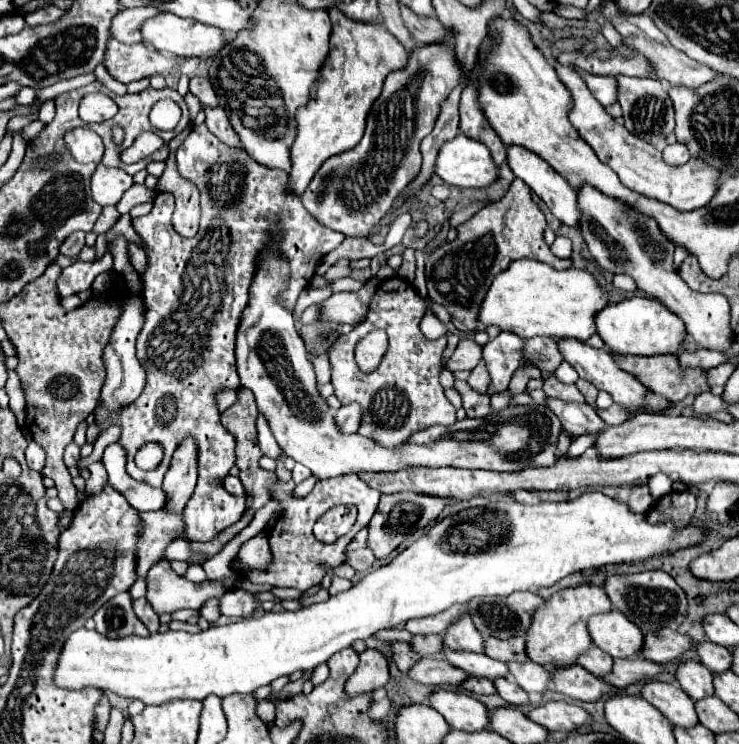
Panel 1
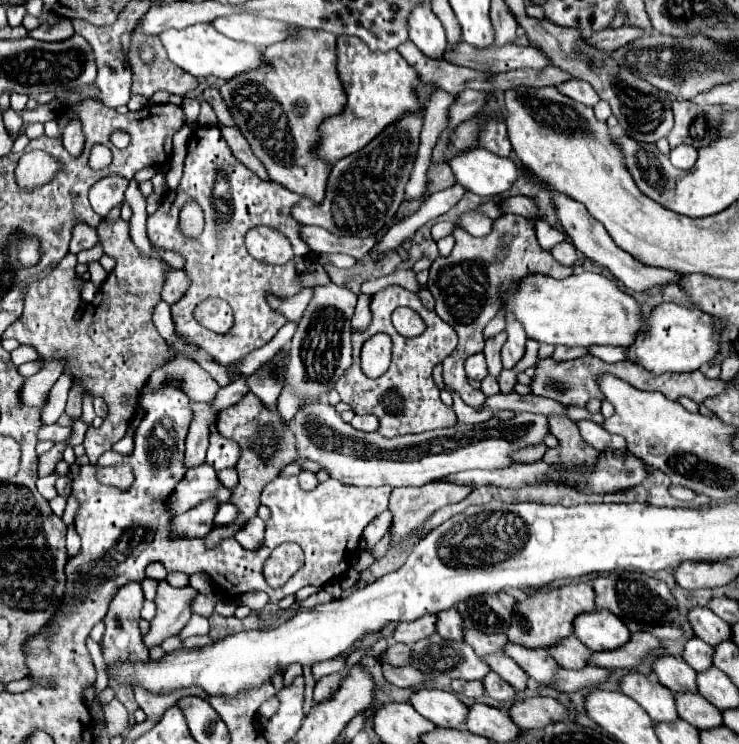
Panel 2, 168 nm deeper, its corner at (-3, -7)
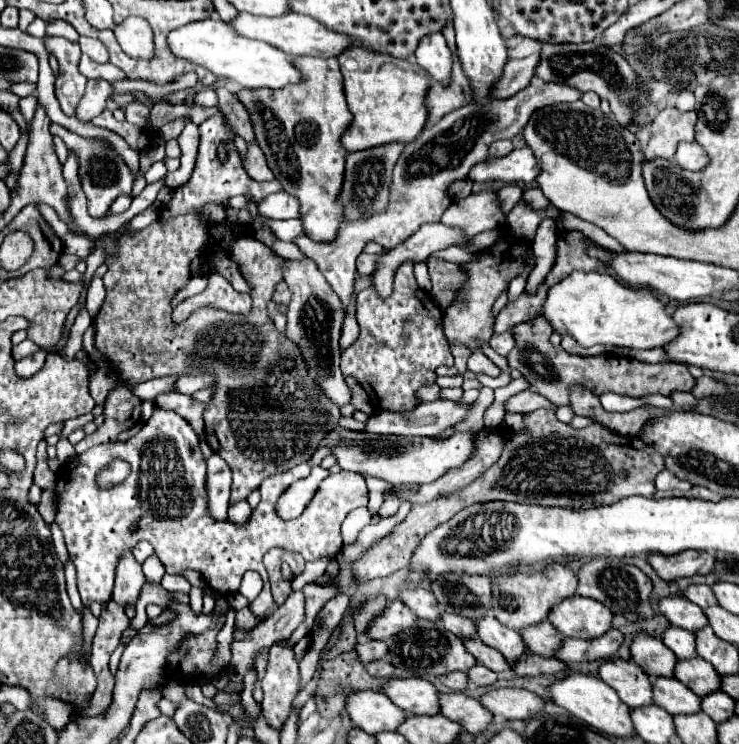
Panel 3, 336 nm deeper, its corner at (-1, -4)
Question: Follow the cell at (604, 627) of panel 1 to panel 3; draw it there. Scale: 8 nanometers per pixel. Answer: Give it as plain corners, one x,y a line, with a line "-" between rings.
575,595
571,599
561,601
551,613
549,621
563,633
563,637
577,639
597,639
611,629
613,613
587,597

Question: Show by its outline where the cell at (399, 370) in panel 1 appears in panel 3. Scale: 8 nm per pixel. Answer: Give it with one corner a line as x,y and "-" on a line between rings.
401,263
395,273
393,293
387,299
377,297
373,285
357,295
359,337
341,353
343,377
355,377
365,391
371,391
369,399
379,409
415,409
419,405
415,393
435,383
435,369
439,365
453,365
453,355
441,329
441,313
431,295
419,289
413,277
413,263

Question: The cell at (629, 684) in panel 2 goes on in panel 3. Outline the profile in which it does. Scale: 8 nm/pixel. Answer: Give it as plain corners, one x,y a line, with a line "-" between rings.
609,659
599,667
599,677
603,677
603,681
613,687
631,709
653,703
653,685
649,675
633,661

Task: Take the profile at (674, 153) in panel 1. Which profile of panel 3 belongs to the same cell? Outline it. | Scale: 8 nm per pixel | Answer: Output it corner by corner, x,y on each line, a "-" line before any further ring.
681,143
677,145
677,153
675,153
675,161
689,171
701,171
707,165
707,155
703,151
703,147
699,143

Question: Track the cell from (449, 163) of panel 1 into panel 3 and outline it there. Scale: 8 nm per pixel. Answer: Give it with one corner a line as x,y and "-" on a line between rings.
529,147
513,149
505,157
489,157
473,165
469,179
475,183
501,181
501,183
531,183
539,175
539,165

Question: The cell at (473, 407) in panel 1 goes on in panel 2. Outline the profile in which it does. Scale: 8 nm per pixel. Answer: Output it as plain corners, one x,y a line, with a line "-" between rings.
505,214
493,222
493,230
487,236
467,236
461,228
455,228
455,246
449,258
437,258
429,270
427,288
435,298
435,312
445,320
459,336
459,344
453,354
443,362
443,380
461,394
467,406
479,408
485,394
467,382
465,360
483,350
483,328
497,314
503,304
503,296
515,288
527,274
545,274
551,278
567,278
573,268
561,266
551,252
543,250
535,240
535,220
523,220
515,214

